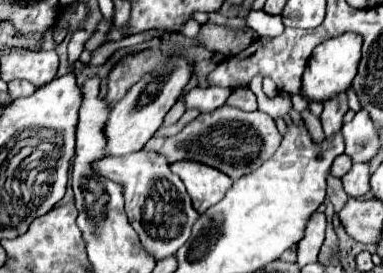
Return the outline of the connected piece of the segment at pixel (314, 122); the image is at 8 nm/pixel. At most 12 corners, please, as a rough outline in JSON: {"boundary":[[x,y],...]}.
{"boundary":[[302,111],[302,118],[312,139],[321,143],[325,139],[319,117]]}

